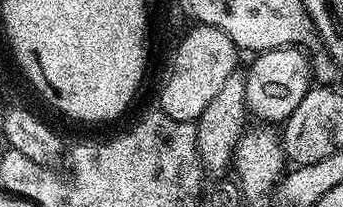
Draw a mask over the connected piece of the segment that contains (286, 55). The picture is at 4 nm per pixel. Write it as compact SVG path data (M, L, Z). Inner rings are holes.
M302 47L278 48L260 52L245 68L245 102L248 113L256 121L271 126L282 125L301 106L301 98L313 87L313 60ZM307 55L307 56L306 56Z

